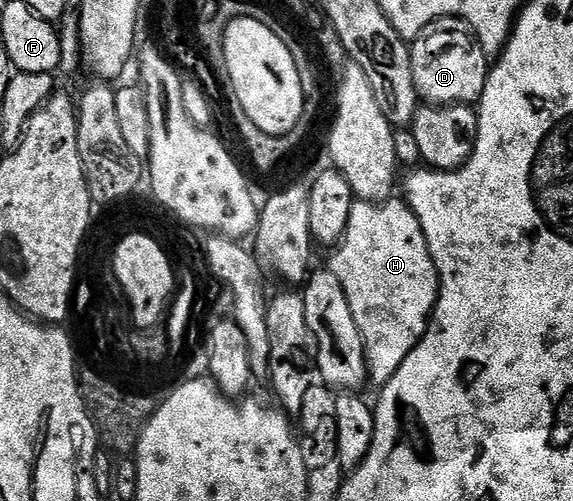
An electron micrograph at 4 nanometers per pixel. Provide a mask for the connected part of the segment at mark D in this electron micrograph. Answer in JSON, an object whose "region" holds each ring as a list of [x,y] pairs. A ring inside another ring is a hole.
{"region":[[[444,16],[424,27],[411,41],[410,62],[417,97],[428,106],[475,105],[482,98],[490,71],[490,57],[482,50],[480,40],[457,16]]]}

